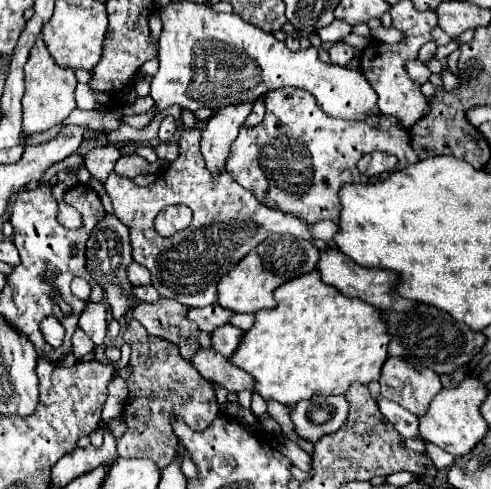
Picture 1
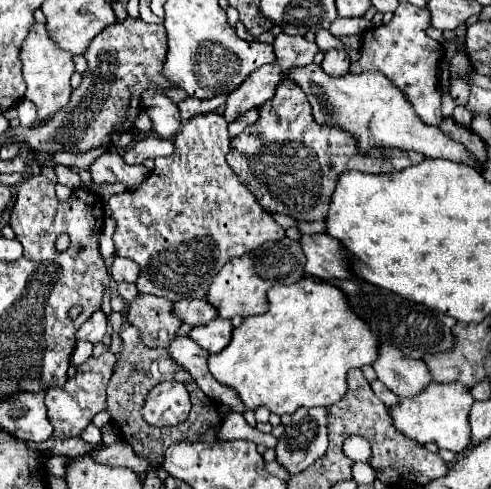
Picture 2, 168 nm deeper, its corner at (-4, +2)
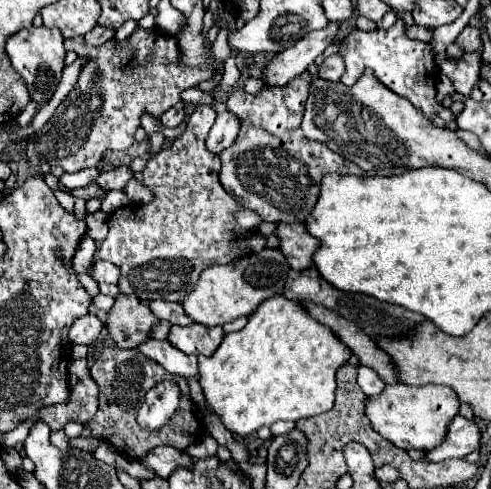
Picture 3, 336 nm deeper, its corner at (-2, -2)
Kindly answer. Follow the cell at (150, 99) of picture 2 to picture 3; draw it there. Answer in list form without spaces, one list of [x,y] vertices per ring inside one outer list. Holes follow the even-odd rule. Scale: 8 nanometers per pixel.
[[[178,102],[176,106],[172,106],[170,110],[166,110],[162,116],[160,116],[160,122],[168,128],[176,128],[184,118],[184,102]]]

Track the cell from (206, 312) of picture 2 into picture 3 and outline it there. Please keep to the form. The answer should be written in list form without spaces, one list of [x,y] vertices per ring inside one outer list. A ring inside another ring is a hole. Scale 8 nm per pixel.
[[[152,300],[150,302],[150,310],[156,318],[160,320],[168,320],[170,324],[178,324],[178,326],[188,326],[192,324],[190,318],[186,318],[184,310],[180,304],[174,302],[162,302],[162,300]]]

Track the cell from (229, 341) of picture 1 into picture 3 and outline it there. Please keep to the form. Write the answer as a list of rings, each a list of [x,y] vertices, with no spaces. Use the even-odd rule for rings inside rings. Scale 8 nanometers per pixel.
[[[172,326],[170,336],[166,340],[170,340],[172,346],[176,346],[178,350],[182,350],[184,354],[204,354],[210,356],[216,352],[216,348],[220,346],[224,332],[222,328],[206,328],[206,326]]]

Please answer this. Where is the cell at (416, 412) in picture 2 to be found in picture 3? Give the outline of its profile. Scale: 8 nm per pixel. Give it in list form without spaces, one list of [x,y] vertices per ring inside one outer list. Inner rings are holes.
[[[386,384],[380,396],[368,396],[366,400],[366,418],[372,424],[372,430],[378,432],[382,438],[392,442],[402,450],[418,448],[424,450],[426,446],[438,446],[442,436],[446,434],[446,426],[458,414],[460,402],[454,390],[448,386],[406,386],[406,384]]]

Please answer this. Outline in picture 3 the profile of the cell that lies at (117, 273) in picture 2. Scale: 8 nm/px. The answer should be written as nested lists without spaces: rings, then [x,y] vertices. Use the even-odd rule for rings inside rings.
[[[94,260],[92,262],[92,270],[90,276],[96,282],[108,282],[108,284],[116,284],[118,282],[118,268],[106,260]]]

